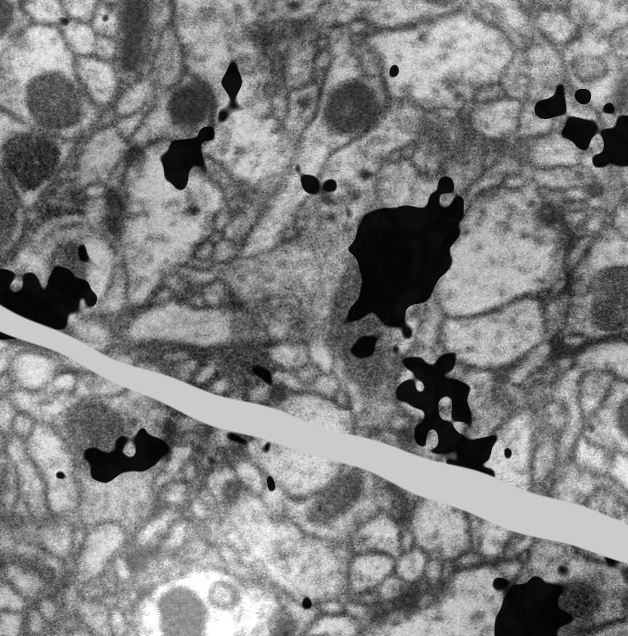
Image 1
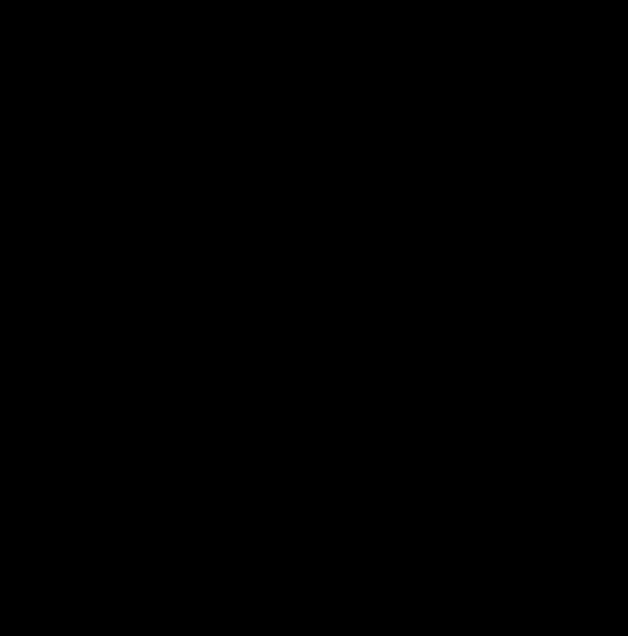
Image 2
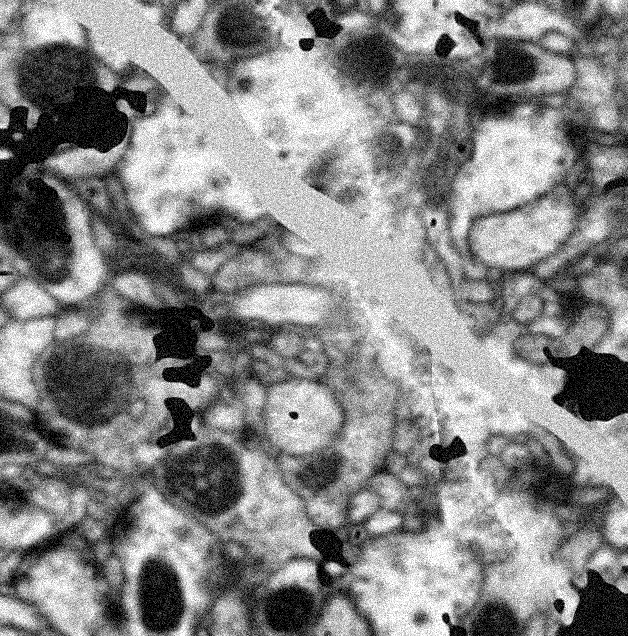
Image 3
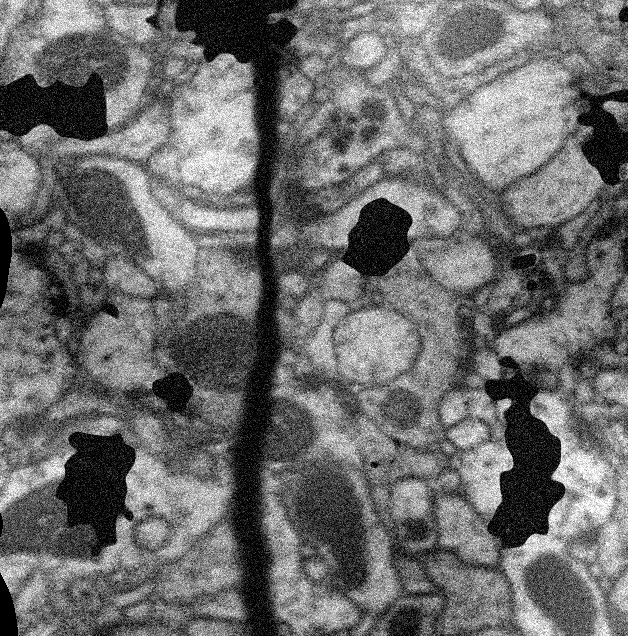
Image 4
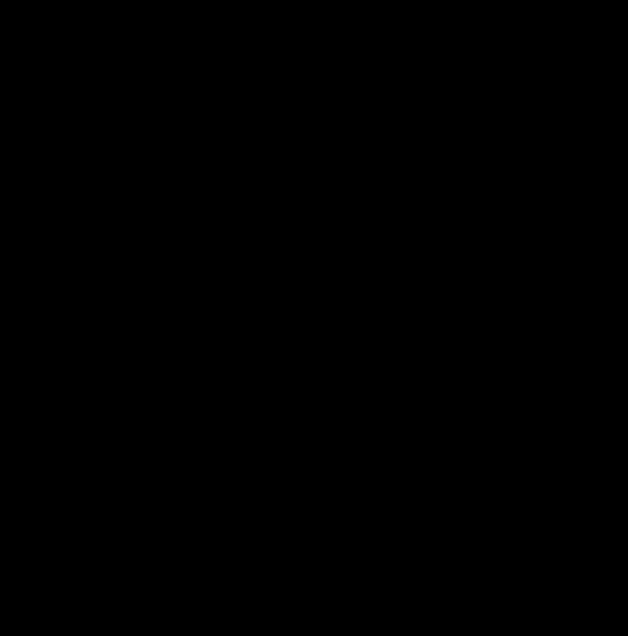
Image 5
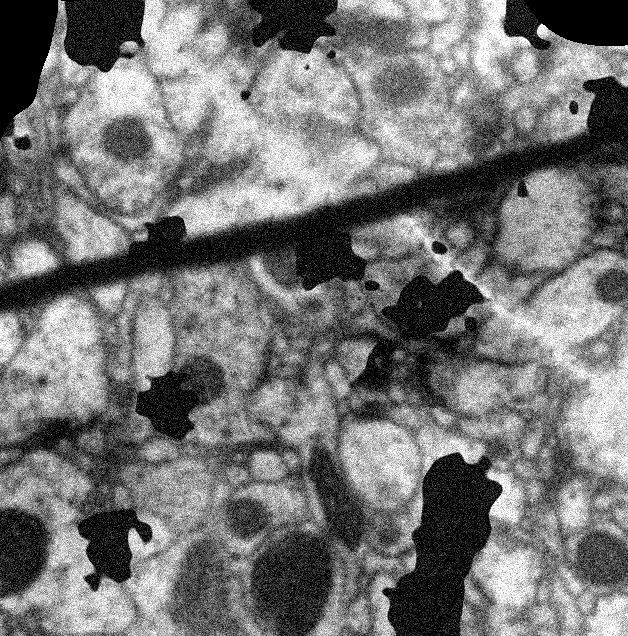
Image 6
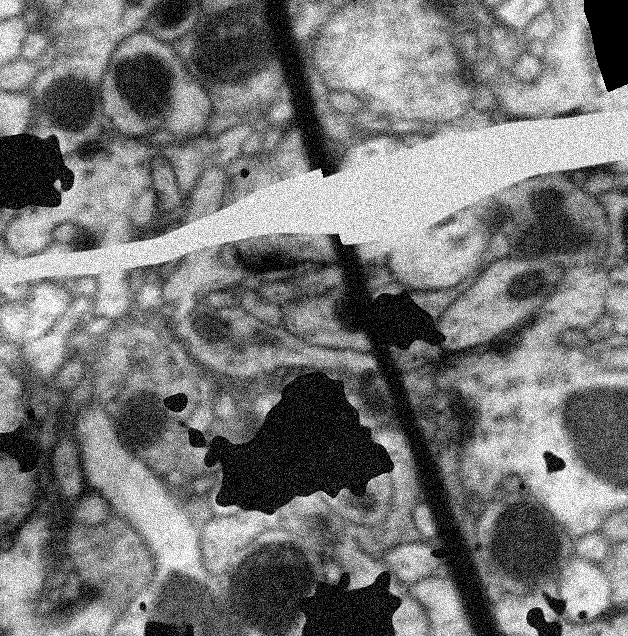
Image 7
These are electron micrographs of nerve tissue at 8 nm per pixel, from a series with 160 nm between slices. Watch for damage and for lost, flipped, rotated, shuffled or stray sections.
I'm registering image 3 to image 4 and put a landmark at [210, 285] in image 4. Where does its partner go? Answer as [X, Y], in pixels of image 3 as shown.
[114, 317]

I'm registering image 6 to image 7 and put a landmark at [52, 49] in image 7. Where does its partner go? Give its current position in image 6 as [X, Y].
[228, 33]

